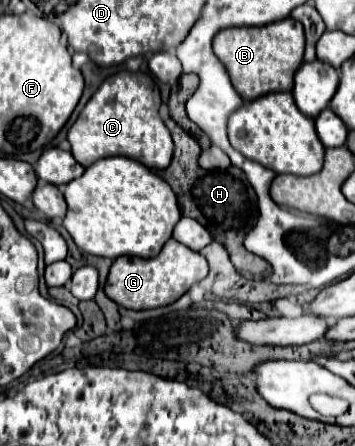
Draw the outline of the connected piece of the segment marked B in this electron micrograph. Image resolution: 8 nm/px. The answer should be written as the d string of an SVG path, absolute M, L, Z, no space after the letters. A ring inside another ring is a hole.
M292 17L262 27L230 27L214 37L214 53L226 67L230 81L242 99L252 101L268 91L290 91L294 85L294 73L302 65L304 57L304 29L298 21L292 21Z

